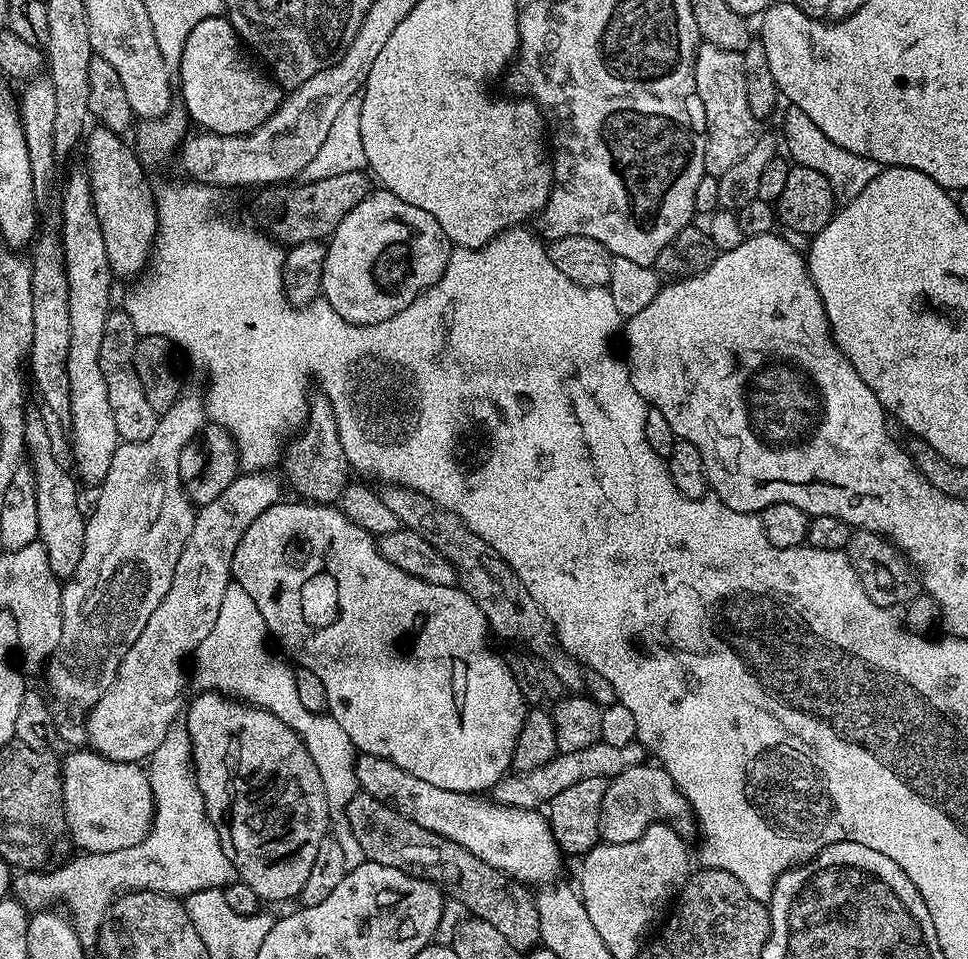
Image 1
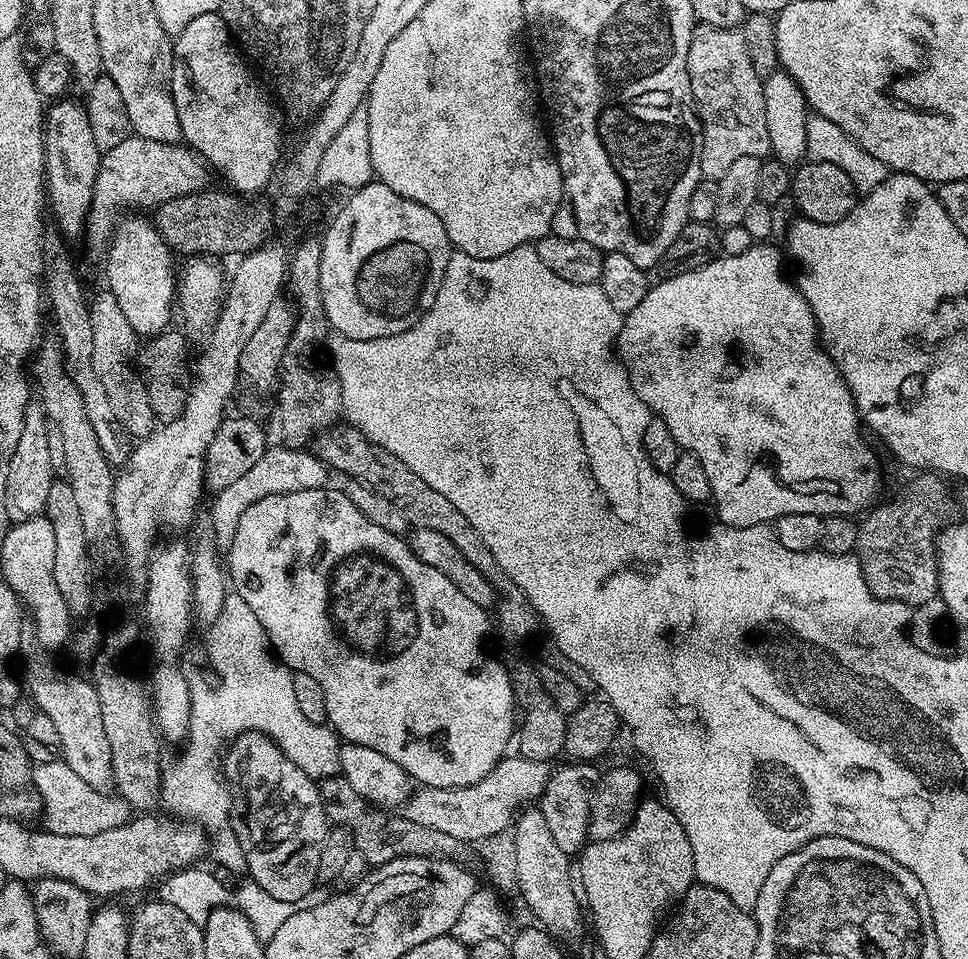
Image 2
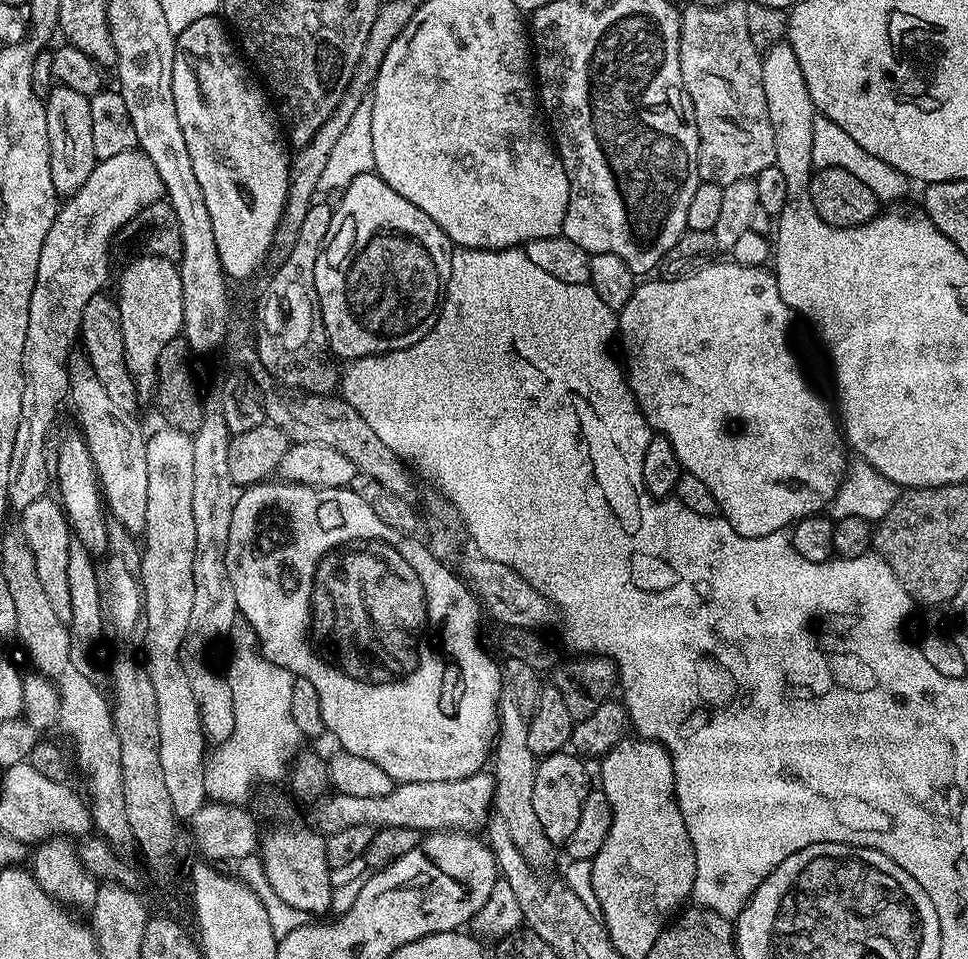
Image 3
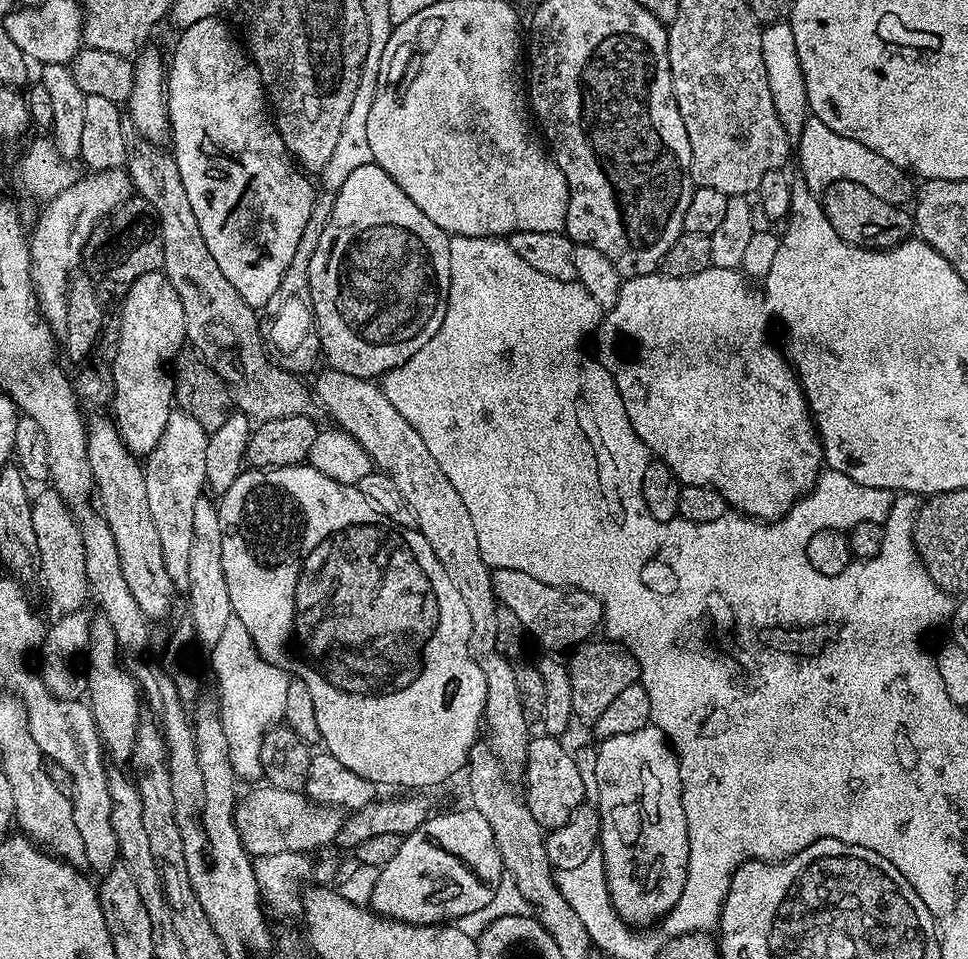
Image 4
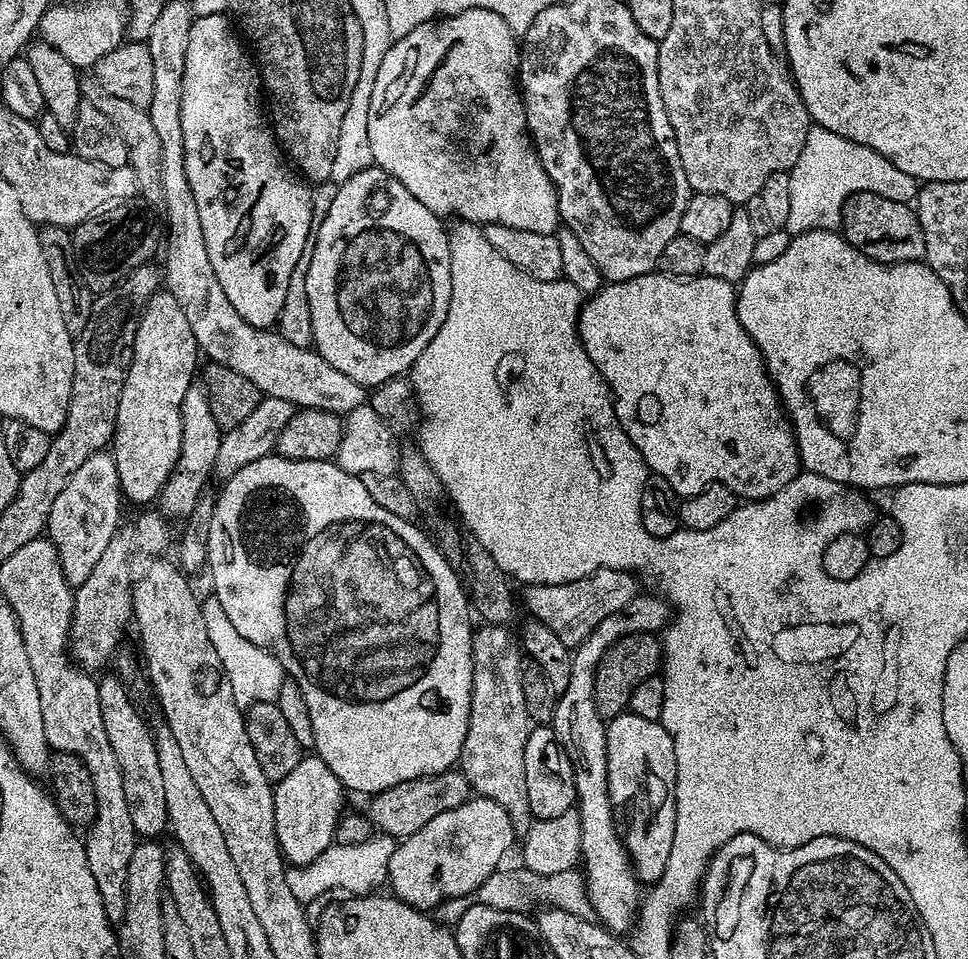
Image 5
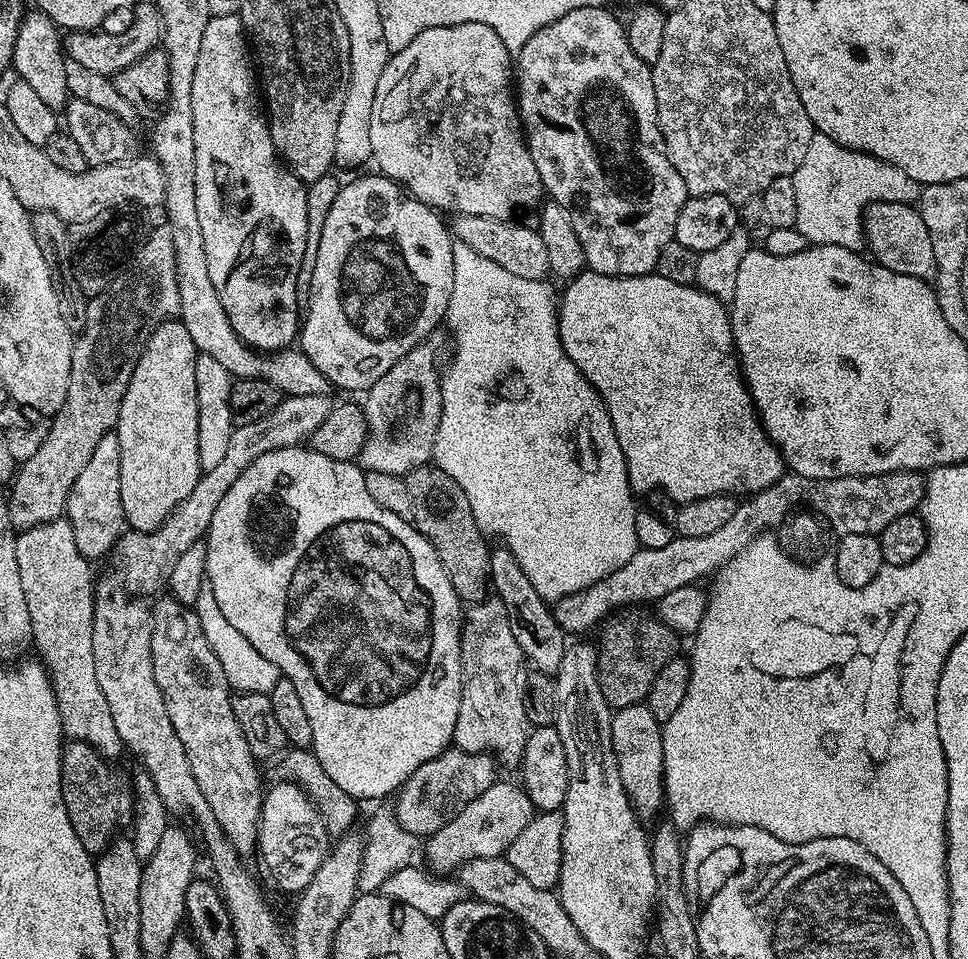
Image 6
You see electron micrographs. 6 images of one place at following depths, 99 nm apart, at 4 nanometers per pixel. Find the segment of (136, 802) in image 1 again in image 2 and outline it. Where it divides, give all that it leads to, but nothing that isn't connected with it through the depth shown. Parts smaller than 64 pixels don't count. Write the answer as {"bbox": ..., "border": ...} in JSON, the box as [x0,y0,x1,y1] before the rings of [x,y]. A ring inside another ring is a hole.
{"bbox":[32,759,130,836],"border":[[[63,759],[45,764],[36,764],[32,770],[32,787],[38,797],[38,804],[44,807],[44,820],[47,831],[54,834],[70,834],[71,836],[89,836],[102,830],[114,830],[128,823],[130,809],[119,795],[104,796],[101,789],[91,788]]]}

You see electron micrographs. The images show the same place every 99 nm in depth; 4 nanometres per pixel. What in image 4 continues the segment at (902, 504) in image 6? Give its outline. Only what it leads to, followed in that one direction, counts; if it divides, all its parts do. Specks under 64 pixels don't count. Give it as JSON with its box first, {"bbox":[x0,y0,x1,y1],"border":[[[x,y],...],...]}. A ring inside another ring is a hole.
{"bbox":[491,568,604,654],"border":[[[493,568],[491,574],[496,603],[502,608],[512,610],[522,622],[525,633],[531,639],[533,636],[544,647],[544,650],[560,654],[563,648],[575,649],[587,641],[584,639],[596,627],[596,631],[601,627],[604,619],[603,606],[598,602],[598,598],[594,598],[588,592],[583,592],[580,588],[565,588],[559,584],[538,582],[536,576],[522,574],[520,568],[514,570]]]}

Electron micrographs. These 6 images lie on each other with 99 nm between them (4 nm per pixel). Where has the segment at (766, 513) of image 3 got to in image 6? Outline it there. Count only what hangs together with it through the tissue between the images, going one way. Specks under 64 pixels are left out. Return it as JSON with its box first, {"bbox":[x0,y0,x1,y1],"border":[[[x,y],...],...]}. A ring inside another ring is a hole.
{"bbox":[554,270,786,505],"border":[[[591,270],[578,273],[573,280],[563,285],[564,293],[558,296],[558,311],[554,319],[560,331],[560,347],[566,350],[568,360],[578,366],[578,370],[596,387],[600,401],[608,411],[608,422],[614,426],[616,445],[622,446],[624,455],[624,471],[630,482],[633,493],[647,494],[657,490],[670,497],[677,505],[694,498],[706,498],[710,494],[751,494],[761,492],[778,478],[786,475],[784,457],[779,448],[772,443],[766,434],[760,415],[752,402],[752,393],[744,382],[744,374],[740,370],[740,361],[736,354],[736,346],[732,338],[732,318],[726,304],[718,298],[701,291],[691,284],[670,282],[670,278],[662,278],[655,274],[647,276],[607,276]]]}

